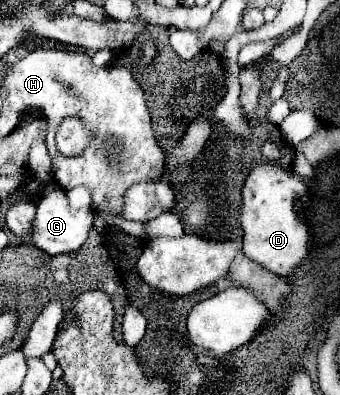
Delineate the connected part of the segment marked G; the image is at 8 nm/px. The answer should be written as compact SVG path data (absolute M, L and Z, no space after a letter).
M48 185L42 191L42 199L38 201L38 209L36 209L36 215L34 215L32 229L26 237L20 237L20 241L26 243L26 245L40 247L42 251L46 251L50 255L60 255L60 253L70 253L70 251L80 249L84 239L88 237L88 229L92 229L92 219L88 217L88 209L72 211L68 207L66 191L58 185Z

